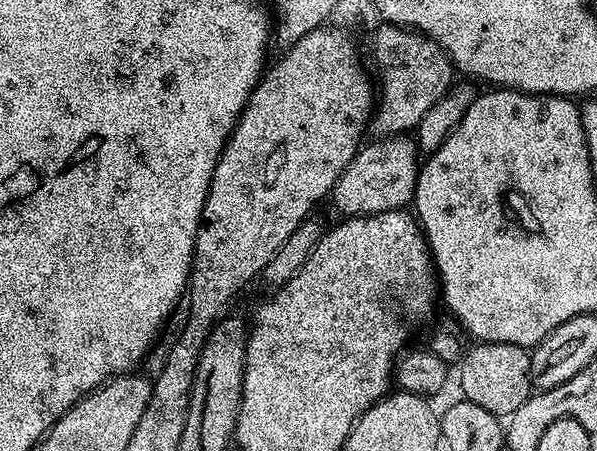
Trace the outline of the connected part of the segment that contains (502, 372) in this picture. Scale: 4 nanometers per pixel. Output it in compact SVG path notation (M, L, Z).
M515 344L473 345L475 348L465 353L456 372L458 384L462 387L461 395L467 400L484 406L493 416L509 418L532 394L530 378L530 352Z

